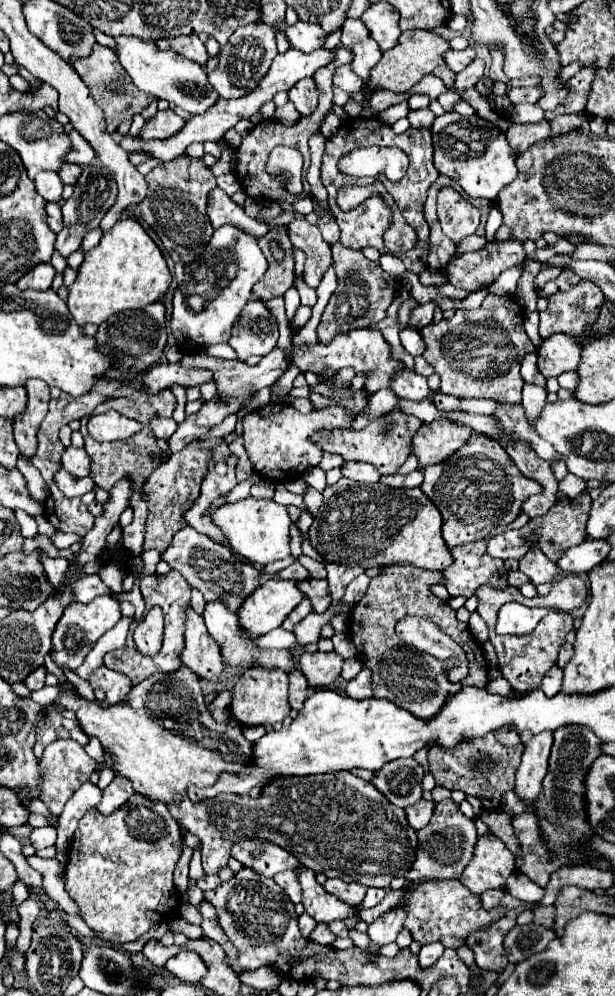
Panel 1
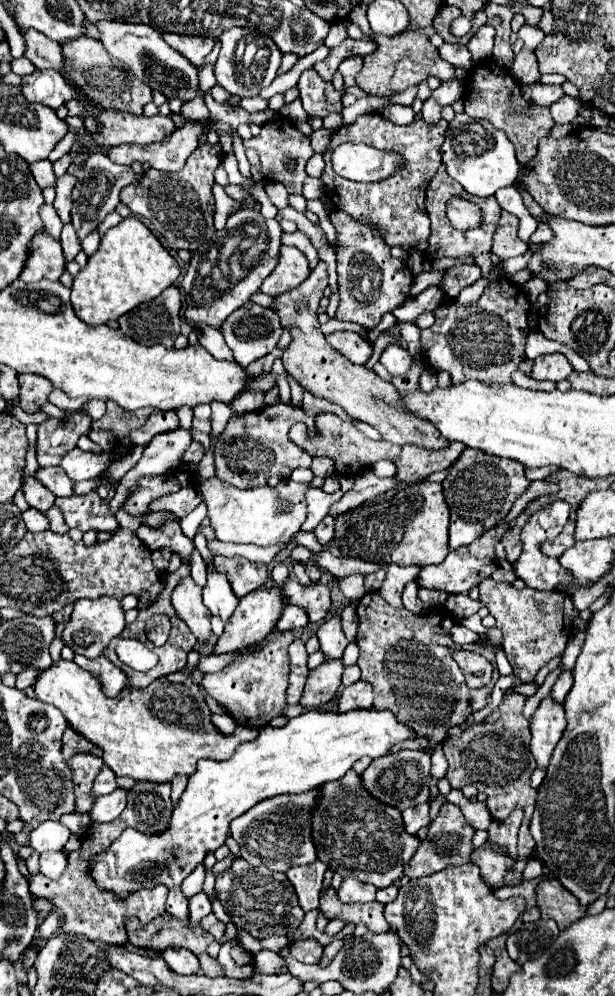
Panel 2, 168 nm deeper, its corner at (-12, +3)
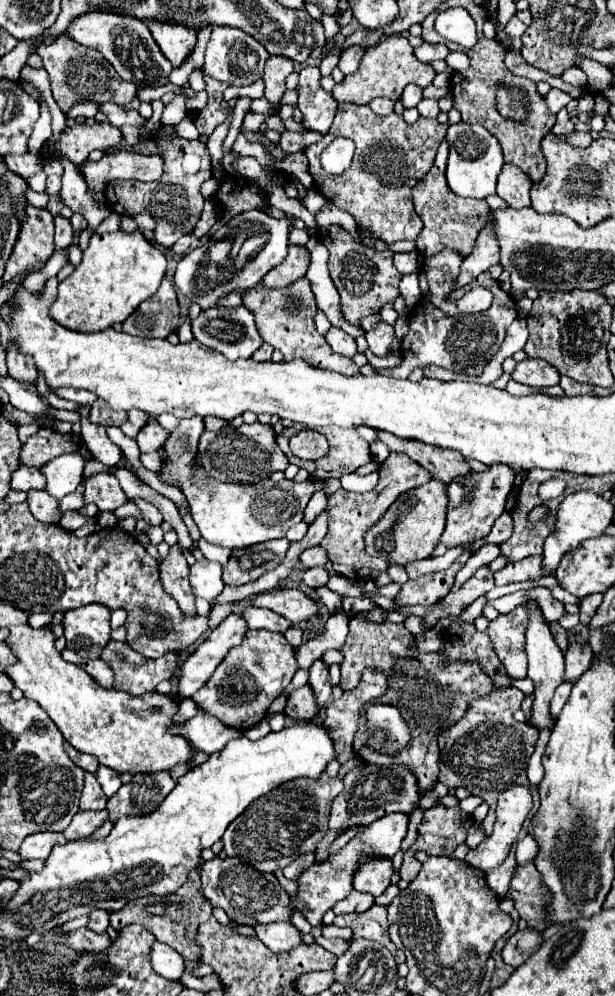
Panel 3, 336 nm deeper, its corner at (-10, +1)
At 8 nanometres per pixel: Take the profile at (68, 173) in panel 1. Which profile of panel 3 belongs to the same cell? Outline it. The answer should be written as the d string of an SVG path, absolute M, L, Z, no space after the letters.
M56 216L56 218L54 218L54 224L56 224L54 250L64 250L64 248L68 248L68 246L72 244L72 238L74 238L72 224L70 224L70 220L60 218L60 216Z

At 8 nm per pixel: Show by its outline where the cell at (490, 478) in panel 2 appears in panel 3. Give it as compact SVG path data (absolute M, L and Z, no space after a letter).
M490 466L486 472L472 472L472 478L460 478L460 482L452 482L448 486L448 520L446 528L440 536L440 542L436 544L430 558L442 556L452 546L462 546L466 542L474 542L480 538L486 538L496 522L496 518L504 512L506 498L512 490L514 474L508 466Z

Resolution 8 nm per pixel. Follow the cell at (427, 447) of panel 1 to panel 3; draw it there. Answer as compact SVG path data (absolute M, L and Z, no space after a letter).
M390 452L388 460L384 464L380 464L378 476L380 476L380 480L378 480L376 488L370 490L370 492L354 494L354 492L338 490L338 492L328 496L328 504L326 504L326 512L330 516L328 534L324 536L320 546L328 552L328 558L332 562L332 570L336 574L344 576L344 578L350 578L350 580L362 580L362 578L368 578L372 572L386 572L388 570L388 566L390 566L388 560L372 558L372 556L366 554L366 550L364 550L364 534L368 532L368 528L372 524L376 524L384 516L384 512L390 508L390 504L400 494L430 482L428 472L420 464L412 462L404 454L396 454L396 452Z

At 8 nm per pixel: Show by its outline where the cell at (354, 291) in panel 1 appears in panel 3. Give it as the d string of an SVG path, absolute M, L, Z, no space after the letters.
M326 226L320 228L320 238L330 252L328 270L338 288L342 314L348 322L358 324L362 316L378 314L386 302L394 302L398 298L398 282L402 274L392 264L392 252L376 252L362 242L354 240L342 226Z

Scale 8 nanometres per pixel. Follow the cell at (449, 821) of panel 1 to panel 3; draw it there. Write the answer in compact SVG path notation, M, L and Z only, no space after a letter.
M434 806L430 810L424 810L424 818L418 824L418 838L404 852L400 876L410 882L420 872L420 862L412 858L416 850L424 850L428 856L450 856L456 846L466 840L468 828L472 824L474 818L462 808Z

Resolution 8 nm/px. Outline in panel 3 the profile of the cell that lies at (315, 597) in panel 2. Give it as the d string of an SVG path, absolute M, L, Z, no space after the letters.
M274 588L274 590L262 592L252 600L252 606L274 610L276 614L288 618L292 624L310 620L320 612L314 600L310 600L302 590L294 590L294 588L292 590Z

